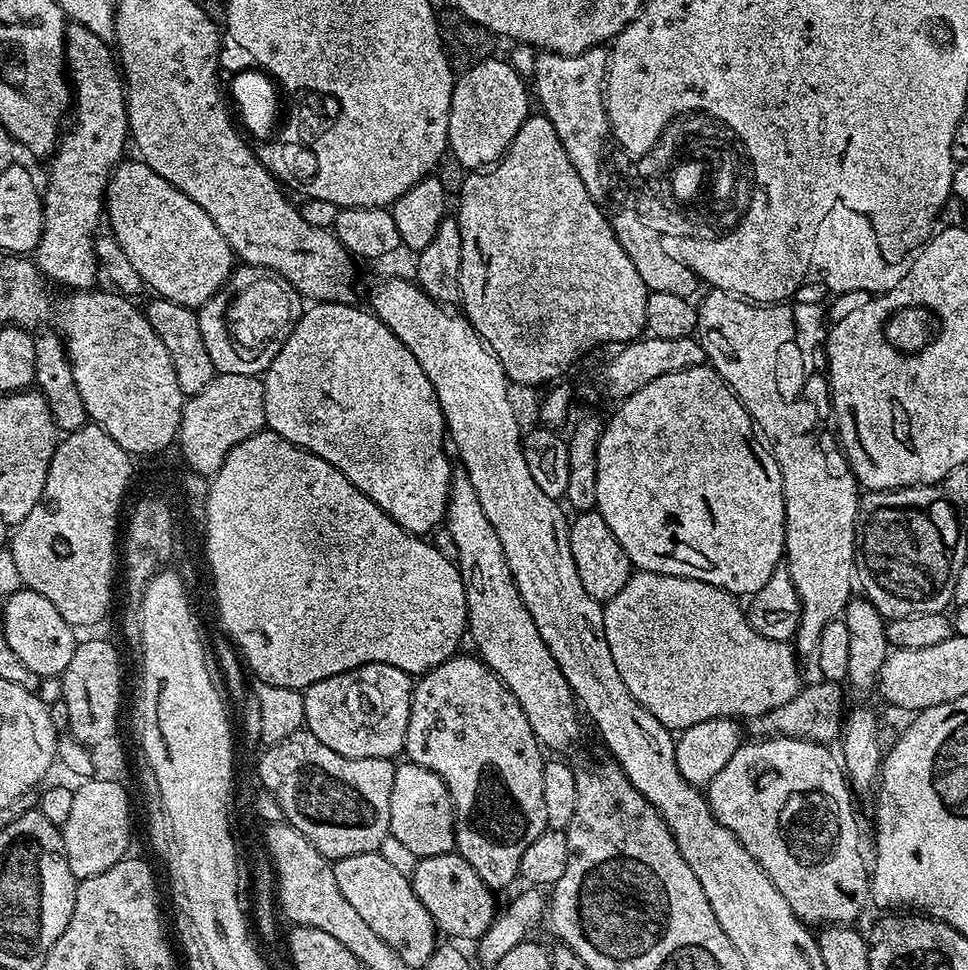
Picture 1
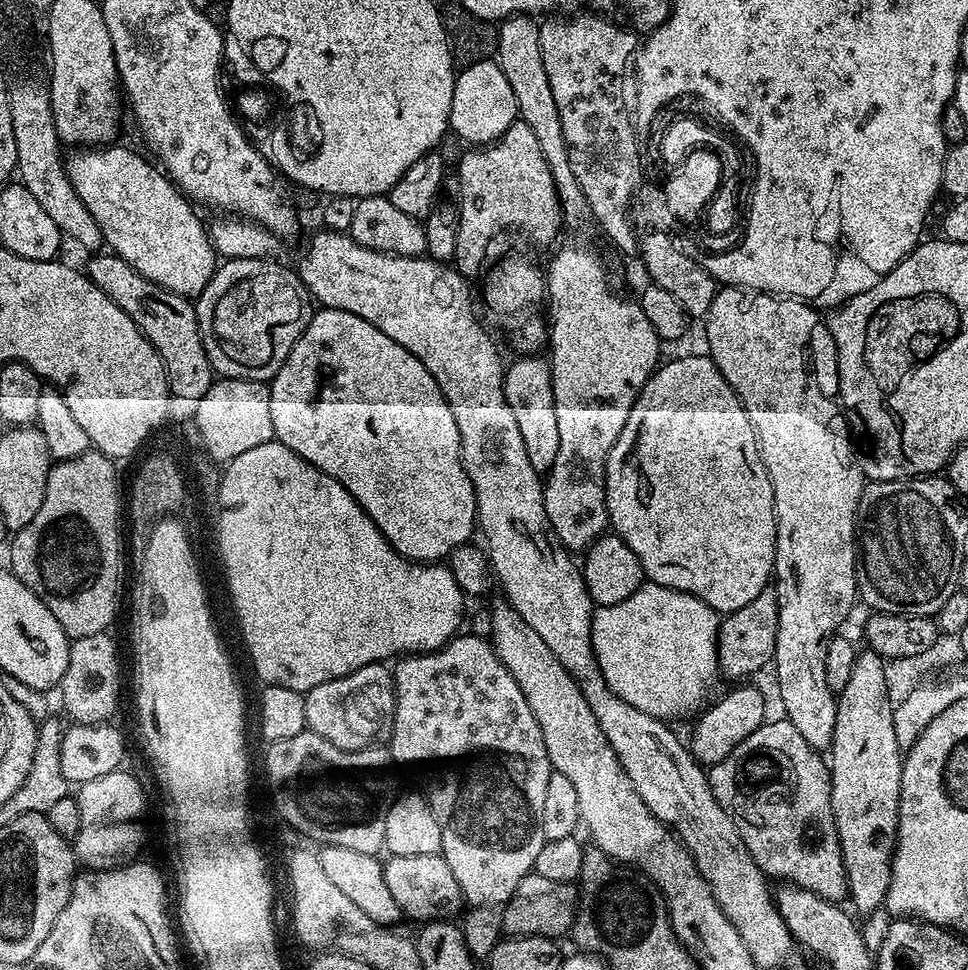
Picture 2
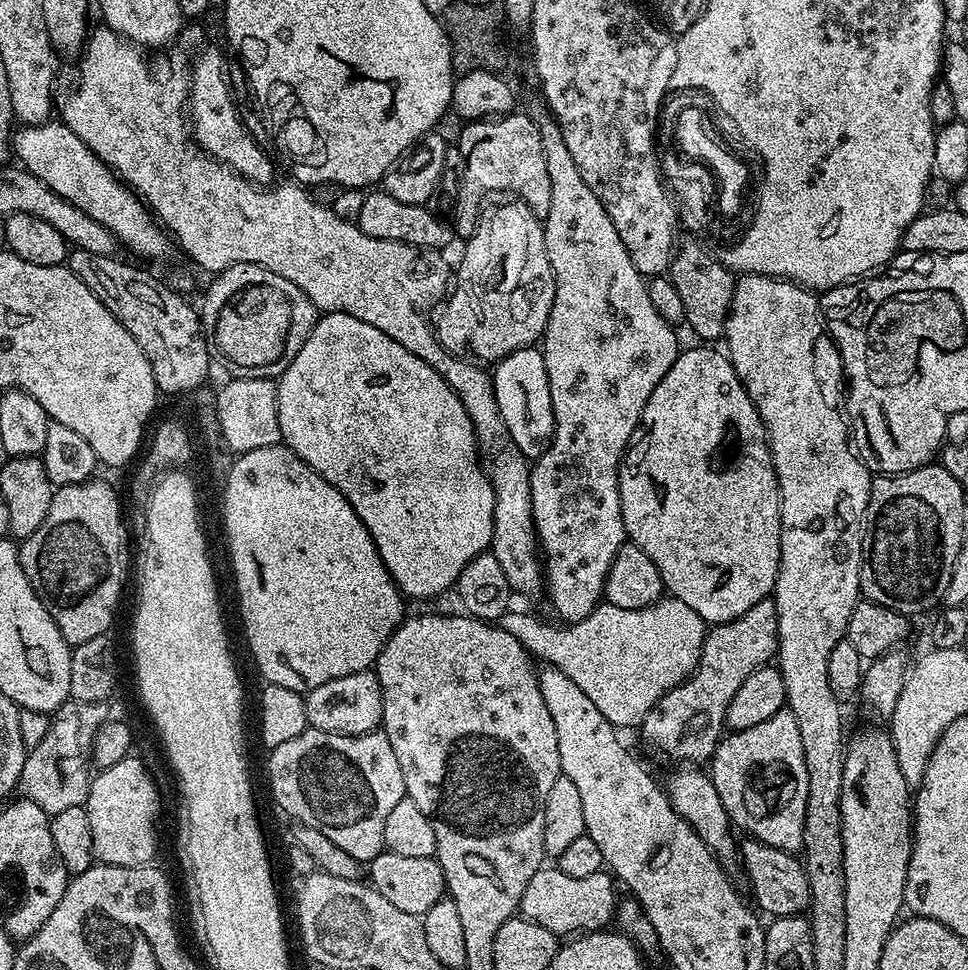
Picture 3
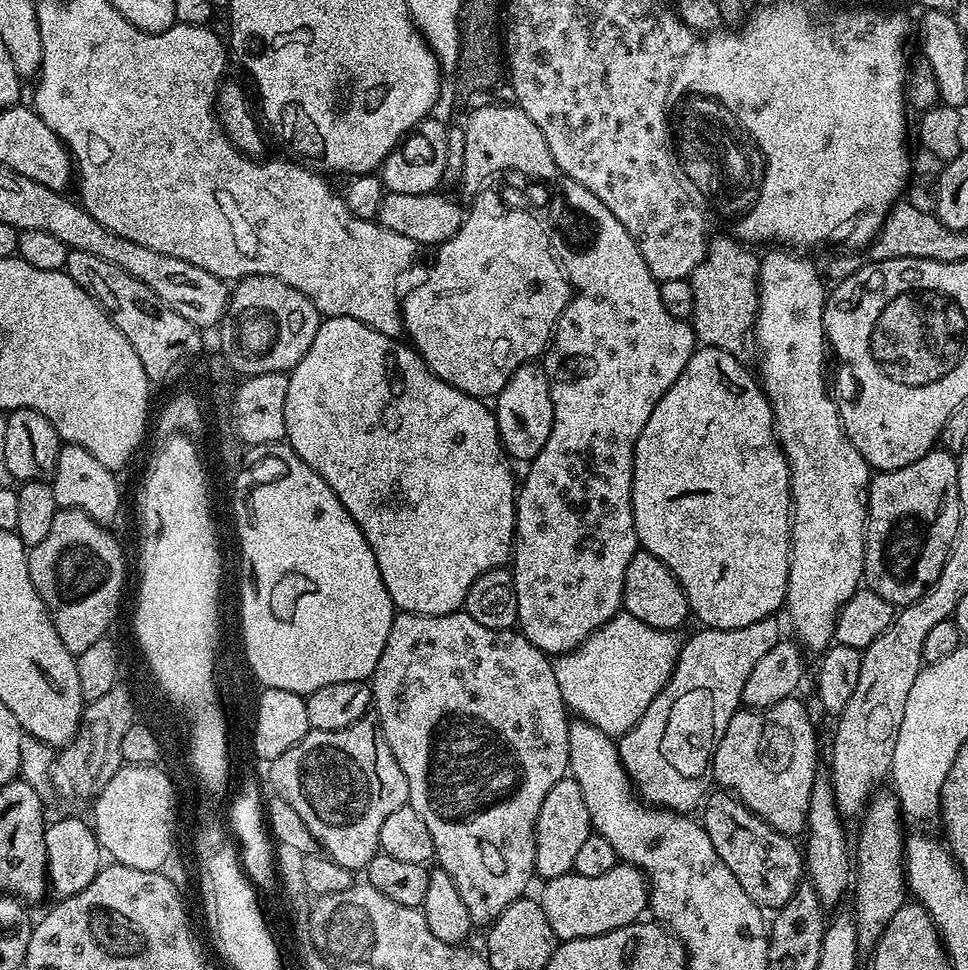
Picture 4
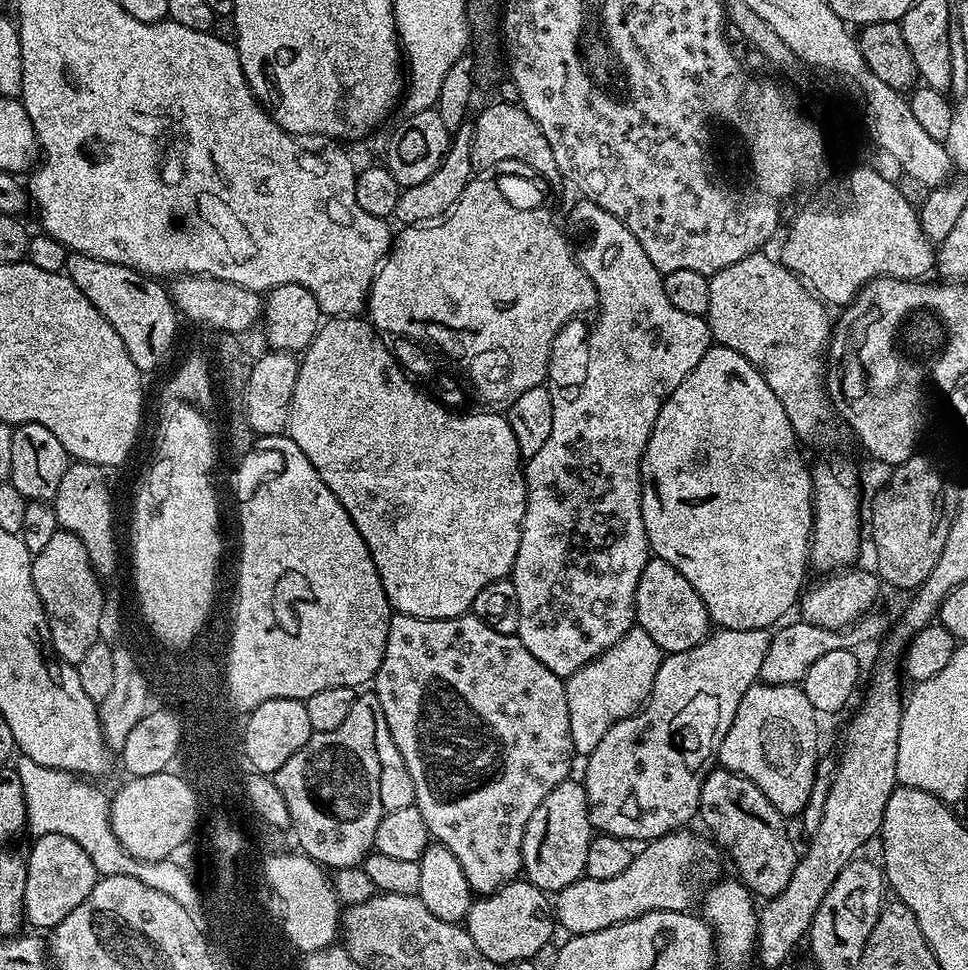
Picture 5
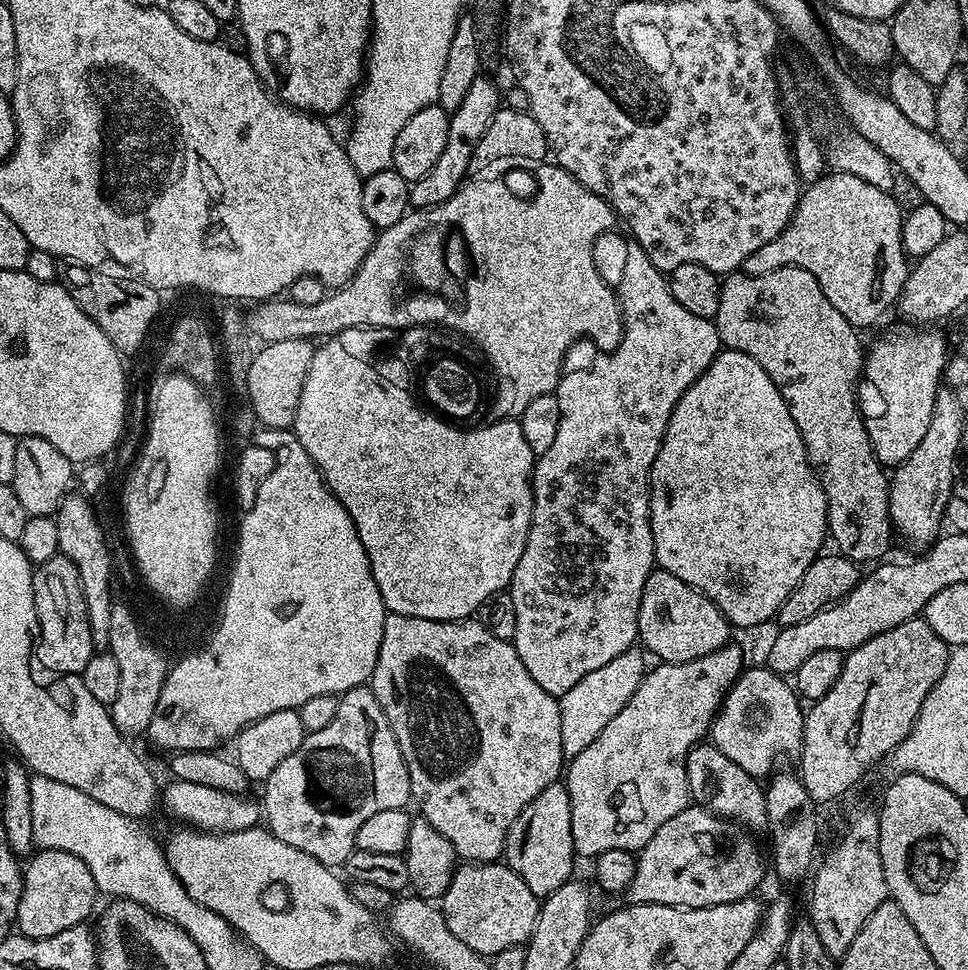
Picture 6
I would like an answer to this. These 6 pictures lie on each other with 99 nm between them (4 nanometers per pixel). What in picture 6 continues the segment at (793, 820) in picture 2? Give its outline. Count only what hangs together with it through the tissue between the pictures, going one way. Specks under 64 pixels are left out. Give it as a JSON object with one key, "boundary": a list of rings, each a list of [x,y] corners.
{"boundary":[[[767,666],[760,668],[745,667],[740,677],[735,680],[726,695],[720,703],[720,710],[716,714],[716,719],[712,721],[710,729],[711,743],[715,744],[730,762],[738,762],[746,774],[757,778],[768,778],[773,775],[775,764],[783,756],[799,753],[800,747],[804,744],[804,718],[805,709],[802,707],[801,697],[798,695],[795,687],[785,677],[772,672]]]}

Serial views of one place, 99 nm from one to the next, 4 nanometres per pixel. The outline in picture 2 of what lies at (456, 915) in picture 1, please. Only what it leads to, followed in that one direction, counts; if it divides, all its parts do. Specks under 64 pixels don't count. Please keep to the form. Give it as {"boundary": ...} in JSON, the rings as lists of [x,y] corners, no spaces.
{"boundary":[[[389,855],[387,859],[383,861],[386,886],[390,886],[390,894],[394,894],[394,902],[398,902],[401,913],[405,917],[413,916],[414,919],[420,920],[419,922],[431,922],[455,917],[452,915],[462,908],[458,878],[454,878],[454,870],[450,870],[443,855]]]}

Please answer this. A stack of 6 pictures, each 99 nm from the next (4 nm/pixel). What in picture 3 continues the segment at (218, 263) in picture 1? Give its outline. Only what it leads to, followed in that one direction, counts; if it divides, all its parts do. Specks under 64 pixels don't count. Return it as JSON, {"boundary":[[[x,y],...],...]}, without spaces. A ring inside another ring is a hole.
{"boundary":[[[47,122],[38,125],[17,127],[10,145],[18,159],[19,167],[34,174],[50,190],[62,198],[72,201],[94,222],[102,222],[116,235],[117,241],[140,256],[149,256],[156,260],[170,248],[170,237],[154,219],[149,207],[103,162],[94,154],[70,126],[63,122]],[[56,123],[56,124],[54,124]]]}

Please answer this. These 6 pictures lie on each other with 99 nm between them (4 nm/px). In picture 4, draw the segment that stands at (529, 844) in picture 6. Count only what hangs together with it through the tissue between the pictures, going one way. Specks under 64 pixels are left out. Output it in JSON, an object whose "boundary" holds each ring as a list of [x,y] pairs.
{"boundary":[[[571,778],[557,782],[550,790],[550,794],[546,794],[542,810],[538,810],[534,838],[535,875],[541,881],[546,881],[572,871],[574,854],[578,854],[578,849],[586,843],[586,838],[593,835],[593,832],[590,810],[586,810],[586,798],[582,798],[582,786],[578,786],[578,782]]]}

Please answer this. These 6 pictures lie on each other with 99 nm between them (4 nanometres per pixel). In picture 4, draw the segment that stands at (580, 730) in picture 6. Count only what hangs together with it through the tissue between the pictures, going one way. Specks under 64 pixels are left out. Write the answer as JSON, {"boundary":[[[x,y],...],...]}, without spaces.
{"boundary":[[[626,611],[617,612],[614,618],[610,618],[594,634],[587,636],[578,647],[552,660],[554,678],[558,678],[558,690],[562,690],[565,708],[573,717],[585,724],[592,724],[607,736],[623,736],[639,722],[642,714],[646,714],[650,702],[654,702],[654,698],[672,676],[676,659],[680,656],[681,641],[676,640],[676,636],[675,631],[664,632],[661,628],[646,626],[646,622],[638,622],[638,618]]]}

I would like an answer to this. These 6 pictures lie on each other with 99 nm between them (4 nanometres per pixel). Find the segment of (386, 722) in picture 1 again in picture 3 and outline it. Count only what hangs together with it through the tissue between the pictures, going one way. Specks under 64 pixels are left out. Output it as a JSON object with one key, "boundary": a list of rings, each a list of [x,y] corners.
{"boundary":[[[369,670],[358,674],[346,674],[346,678],[334,678],[334,682],[326,682],[307,693],[304,701],[309,725],[320,728],[324,732],[336,732],[340,736],[363,736],[366,732],[377,731],[384,718],[382,690],[375,671]]]}

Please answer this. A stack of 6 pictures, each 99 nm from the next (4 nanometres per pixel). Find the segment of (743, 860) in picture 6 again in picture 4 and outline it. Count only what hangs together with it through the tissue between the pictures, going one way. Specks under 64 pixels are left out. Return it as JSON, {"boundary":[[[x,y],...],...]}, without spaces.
{"boundary":[[[617,862],[606,874],[586,878],[577,872],[567,872],[553,880],[543,881],[538,902],[554,930],[557,941],[590,938],[630,926],[641,919],[648,908],[648,881],[644,873],[632,864]]]}

